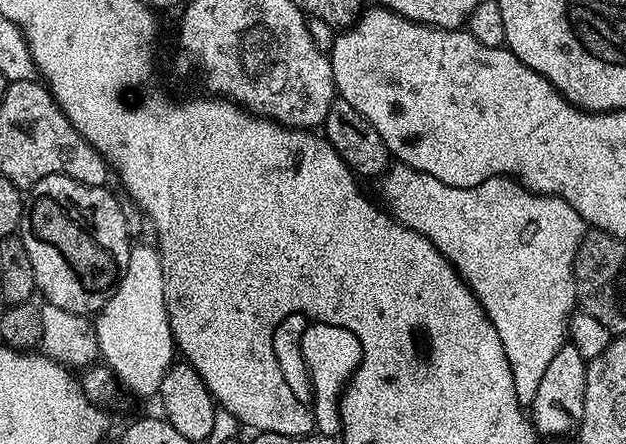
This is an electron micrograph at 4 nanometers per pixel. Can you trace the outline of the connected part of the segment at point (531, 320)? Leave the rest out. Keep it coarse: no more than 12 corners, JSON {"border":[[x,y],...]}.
{"border":[[508,176],[390,188],[488,314],[519,404],[567,343],[586,220]]}

